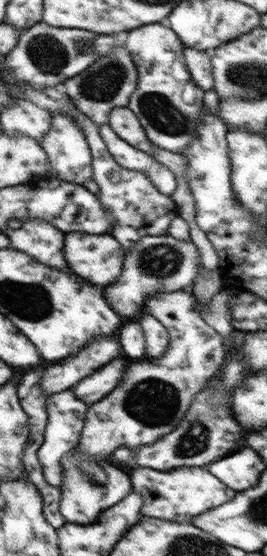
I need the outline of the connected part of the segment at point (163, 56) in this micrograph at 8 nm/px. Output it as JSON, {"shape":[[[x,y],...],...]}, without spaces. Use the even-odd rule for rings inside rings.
{"shape":[[[160,22],[150,23],[147,24],[147,27],[139,27],[139,29],[131,31],[127,36],[127,43],[125,43],[125,48],[129,51],[138,71],[137,87],[126,106],[137,117],[146,136],[155,146],[178,154],[197,137],[197,127],[199,127],[202,117],[201,109],[204,105],[204,90],[195,84],[187,69],[183,47],[184,43],[181,38],[171,28],[165,27]]]}

